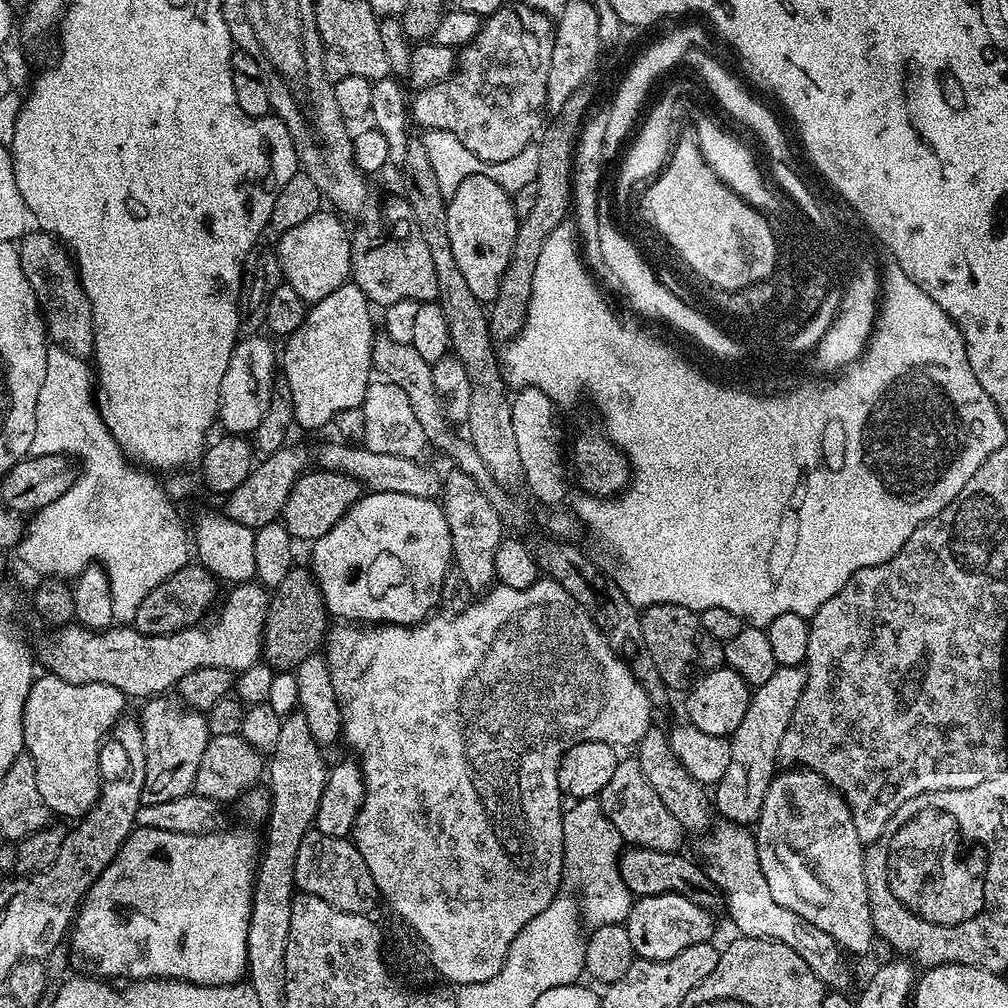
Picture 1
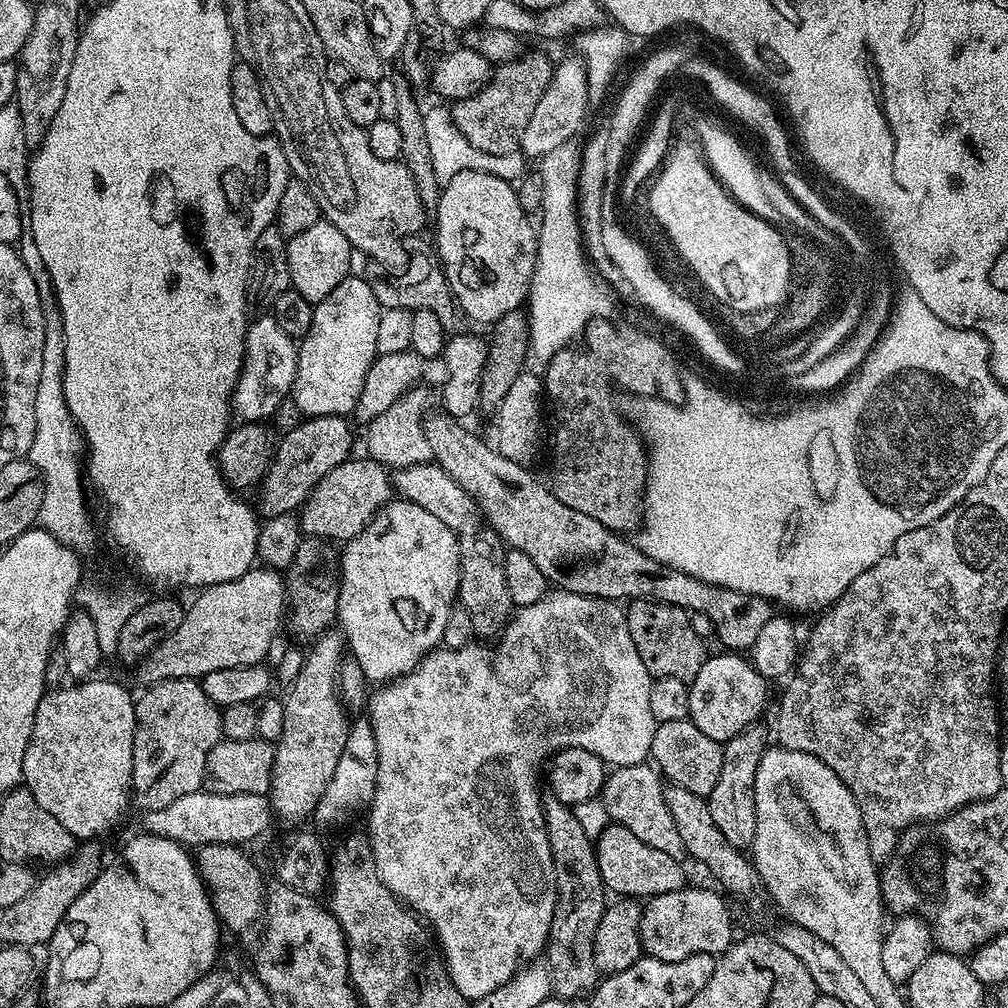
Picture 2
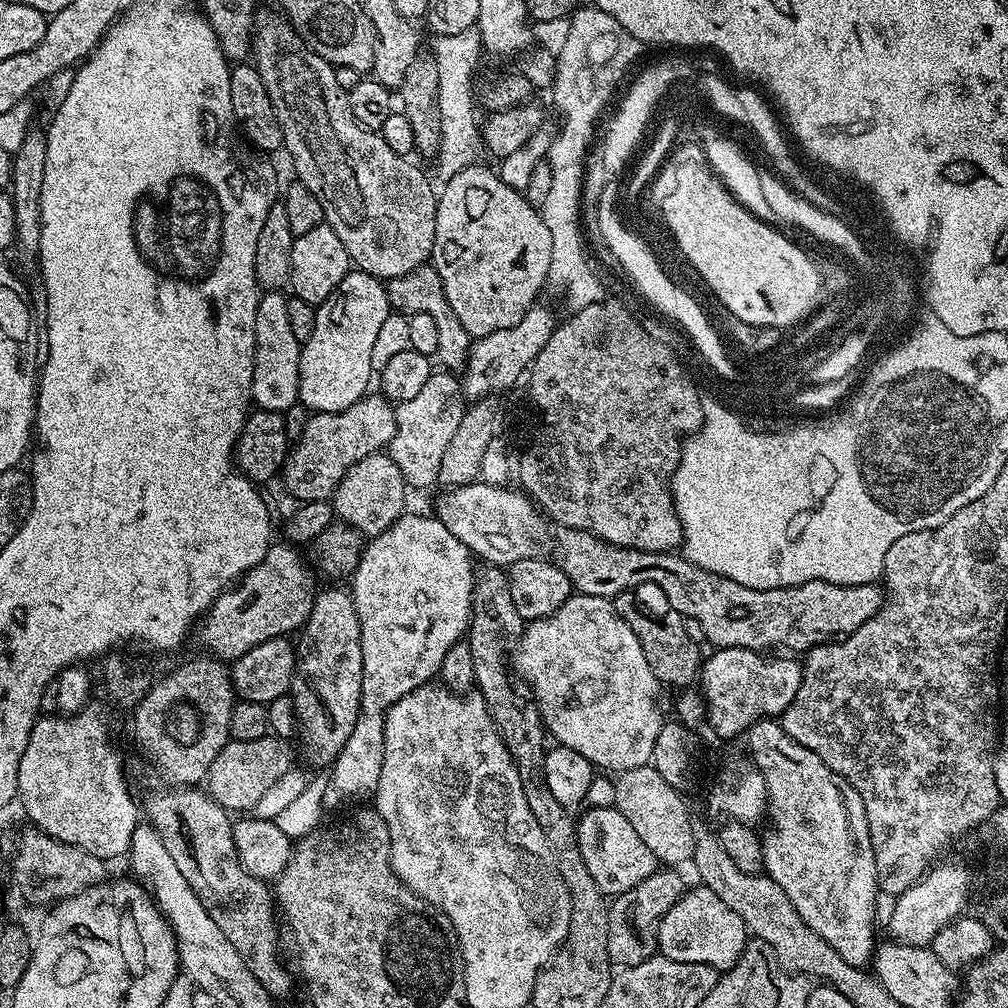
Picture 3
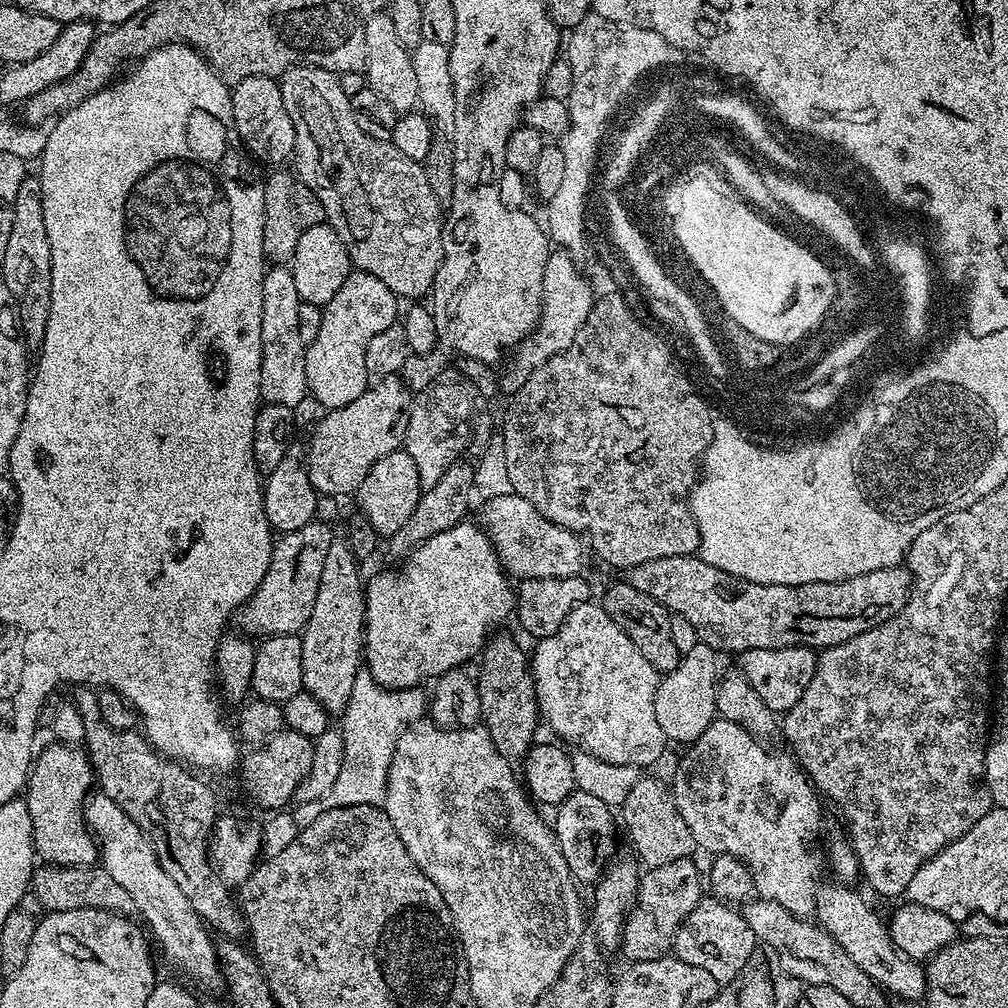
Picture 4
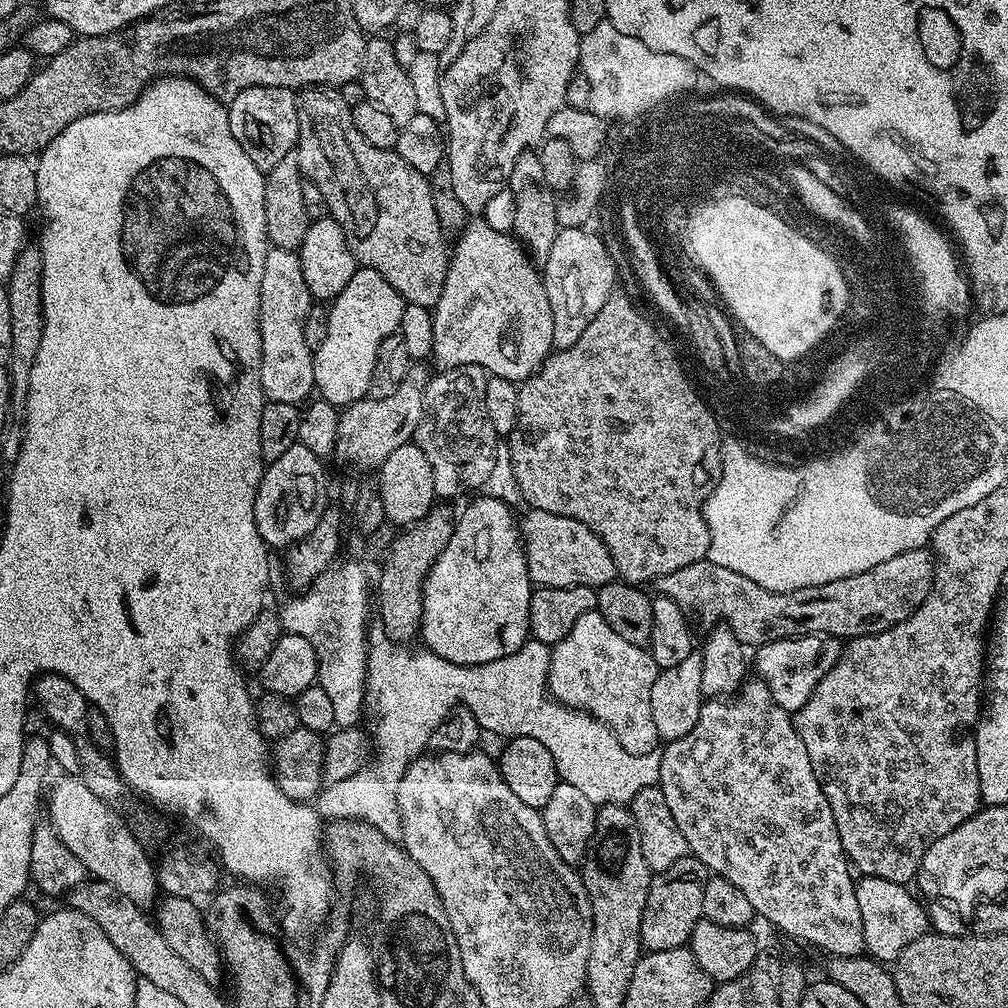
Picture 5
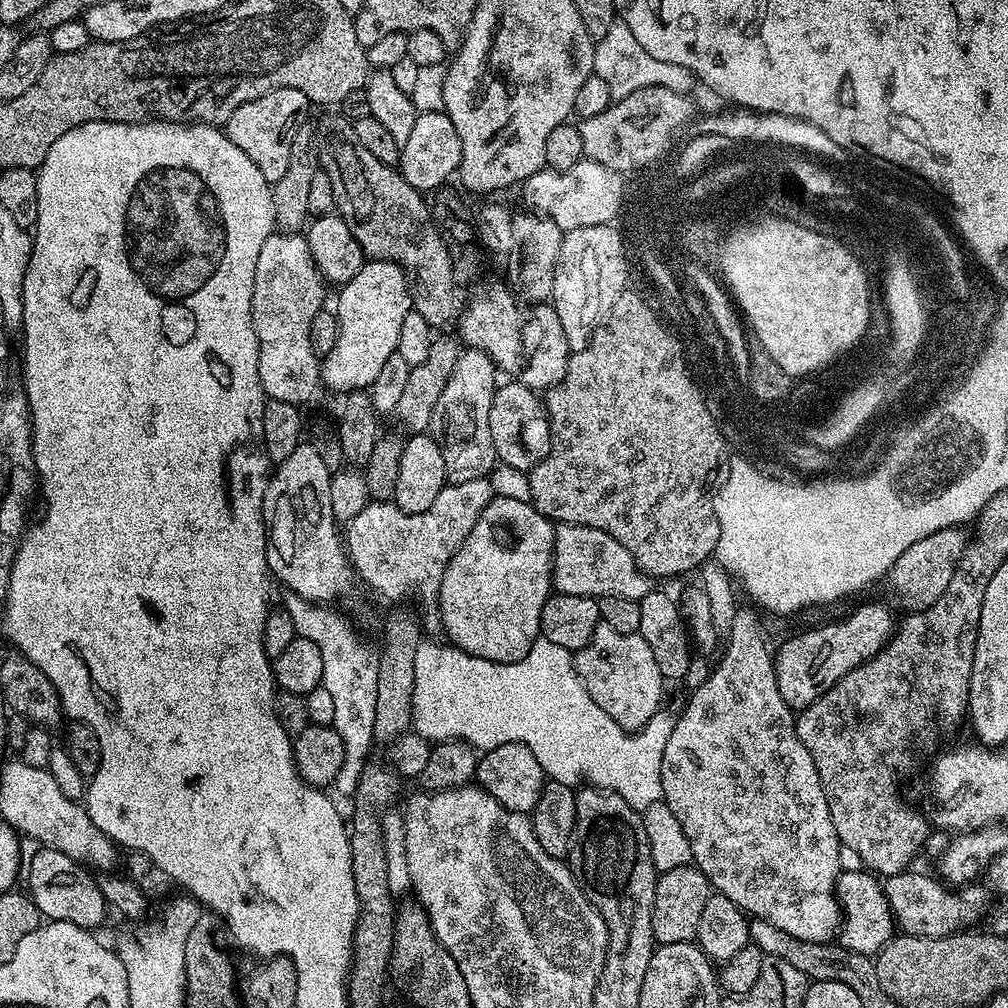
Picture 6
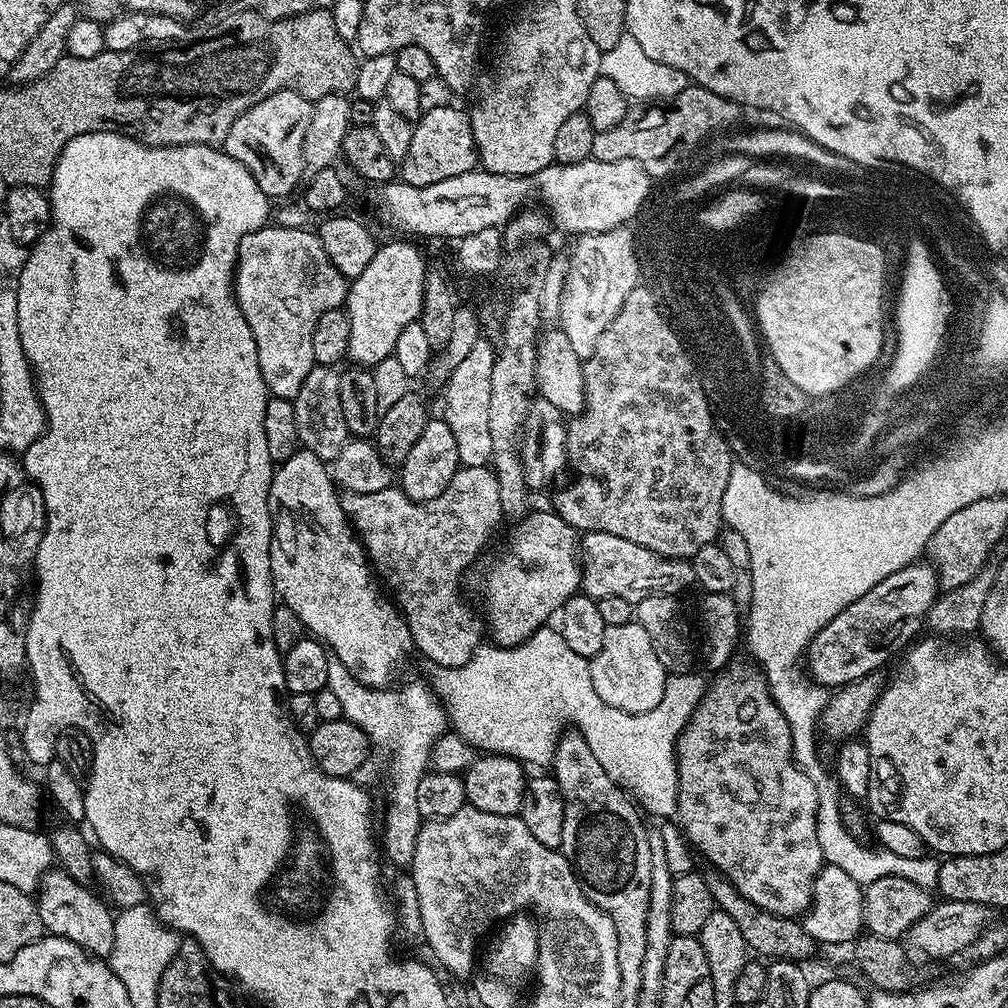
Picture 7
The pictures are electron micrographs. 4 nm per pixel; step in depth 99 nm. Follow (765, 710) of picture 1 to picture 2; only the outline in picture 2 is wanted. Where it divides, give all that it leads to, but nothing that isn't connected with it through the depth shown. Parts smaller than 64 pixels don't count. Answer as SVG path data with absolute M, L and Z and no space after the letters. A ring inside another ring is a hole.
M753 726L742 730L734 738L723 745L724 761L721 774L713 790L706 797L718 830L726 834L726 842L741 850L751 849L754 842L754 826L756 825L756 807L754 806L754 778L758 774L758 764L762 762L762 754L770 746L770 736Z

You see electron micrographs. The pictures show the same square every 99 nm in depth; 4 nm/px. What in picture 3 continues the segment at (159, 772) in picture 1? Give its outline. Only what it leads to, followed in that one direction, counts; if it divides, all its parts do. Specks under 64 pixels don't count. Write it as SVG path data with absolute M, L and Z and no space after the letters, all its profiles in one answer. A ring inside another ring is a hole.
M211 654L203 655L178 665L157 684L155 681L134 710L136 740L168 786L203 785L210 762L218 758L230 739L230 710L234 703L230 668Z

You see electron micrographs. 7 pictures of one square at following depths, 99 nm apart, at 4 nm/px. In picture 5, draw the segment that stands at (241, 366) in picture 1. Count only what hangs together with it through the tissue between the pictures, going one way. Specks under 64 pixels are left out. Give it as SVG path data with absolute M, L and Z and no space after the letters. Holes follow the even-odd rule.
M269 247L260 287L260 385L265 397L273 404L286 402L300 406L313 395L316 387L312 365L314 349L306 346L302 334L306 314L313 307L306 278L302 278L299 255L291 248Z

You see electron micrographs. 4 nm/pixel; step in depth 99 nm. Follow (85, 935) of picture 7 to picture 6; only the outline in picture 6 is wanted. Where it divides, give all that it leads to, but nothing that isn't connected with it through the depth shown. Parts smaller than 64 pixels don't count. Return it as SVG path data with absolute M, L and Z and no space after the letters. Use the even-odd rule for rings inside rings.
M41 847L31 854L26 864L26 874L27 870L27 895L36 903L36 909L45 921L70 922L89 930L96 930L103 922L106 905L100 893L100 885L97 877L85 865L71 860L58 850Z

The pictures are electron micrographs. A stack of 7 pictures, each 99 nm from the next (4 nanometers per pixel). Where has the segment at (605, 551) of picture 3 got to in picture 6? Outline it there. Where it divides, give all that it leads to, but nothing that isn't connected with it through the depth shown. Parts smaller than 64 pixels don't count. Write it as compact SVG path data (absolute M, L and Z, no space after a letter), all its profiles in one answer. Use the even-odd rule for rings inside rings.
M960 526L938 530L930 534L930 538L914 542L914 546L910 546L910 550L906 550L902 558L894 562L887 574L886 584L896 591L897 602L908 608L904 610L909 613L921 612L934 606L934 602L942 598L942 590L950 586L950 578L954 578L954 570L958 570L958 562L970 543L969 533L966 534L964 531L965 529Z

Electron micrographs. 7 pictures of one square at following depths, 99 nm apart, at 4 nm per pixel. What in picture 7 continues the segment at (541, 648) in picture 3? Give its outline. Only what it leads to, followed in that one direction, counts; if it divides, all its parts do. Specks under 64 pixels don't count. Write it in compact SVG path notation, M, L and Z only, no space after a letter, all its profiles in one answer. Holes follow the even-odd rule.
M637 622L608 626L606 638L602 638L602 650L591 657L588 669L590 682L594 682L594 690L598 690L598 698L602 698L606 706L614 706L614 710L626 710L632 716L646 714L646 710L654 710L654 706L662 702L669 678L658 662L649 635Z

